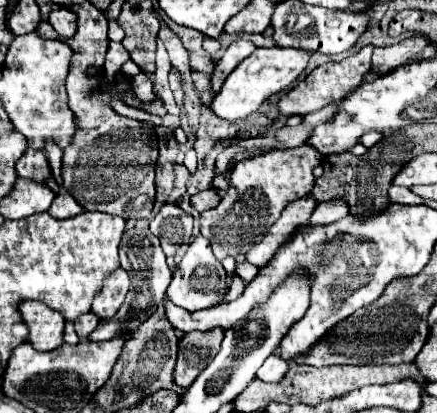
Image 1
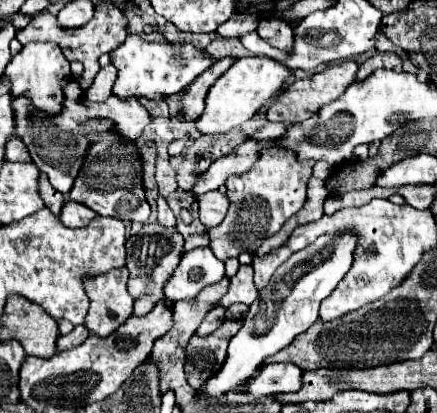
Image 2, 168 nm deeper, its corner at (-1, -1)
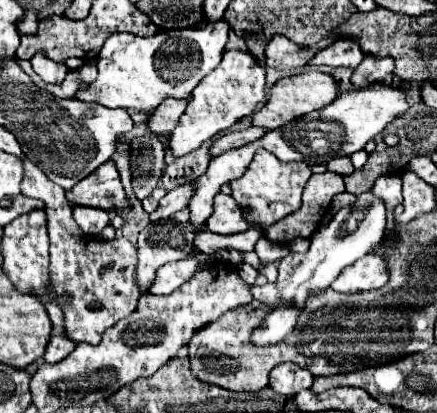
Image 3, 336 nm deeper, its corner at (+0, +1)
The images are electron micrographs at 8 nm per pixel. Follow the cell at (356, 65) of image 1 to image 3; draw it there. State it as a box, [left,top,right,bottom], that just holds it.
[253,72,337,130]

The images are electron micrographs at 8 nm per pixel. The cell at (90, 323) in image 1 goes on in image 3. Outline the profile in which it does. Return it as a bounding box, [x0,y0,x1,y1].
[43,336,75,364]

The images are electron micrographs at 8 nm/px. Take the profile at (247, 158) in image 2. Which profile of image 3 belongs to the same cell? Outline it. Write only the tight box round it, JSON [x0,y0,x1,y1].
[149,180,195,222]

